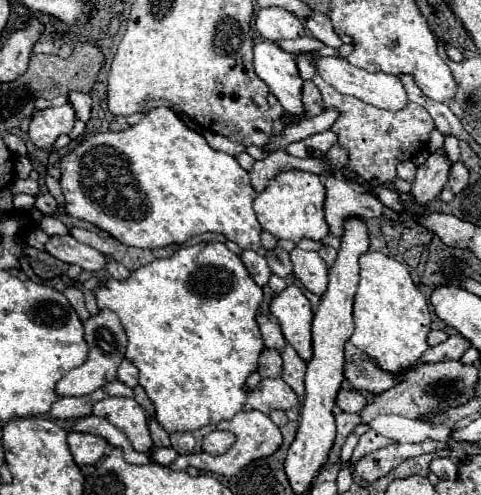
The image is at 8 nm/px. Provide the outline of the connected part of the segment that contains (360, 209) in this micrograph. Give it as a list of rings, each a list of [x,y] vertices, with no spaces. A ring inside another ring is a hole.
[[[329,175],[329,177],[325,177],[323,185],[327,189],[325,219],[335,237],[341,237],[343,219],[347,219],[347,217],[371,219],[371,217],[383,215],[383,205],[379,203],[377,197],[373,197],[367,191],[357,191],[343,177]]]

